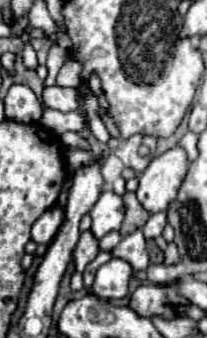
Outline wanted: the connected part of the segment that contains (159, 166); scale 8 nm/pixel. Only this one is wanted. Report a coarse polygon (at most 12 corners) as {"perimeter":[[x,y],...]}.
{"perimeter":[[182,146],[156,156],[138,176],[136,196],[166,210],[188,170]]}

